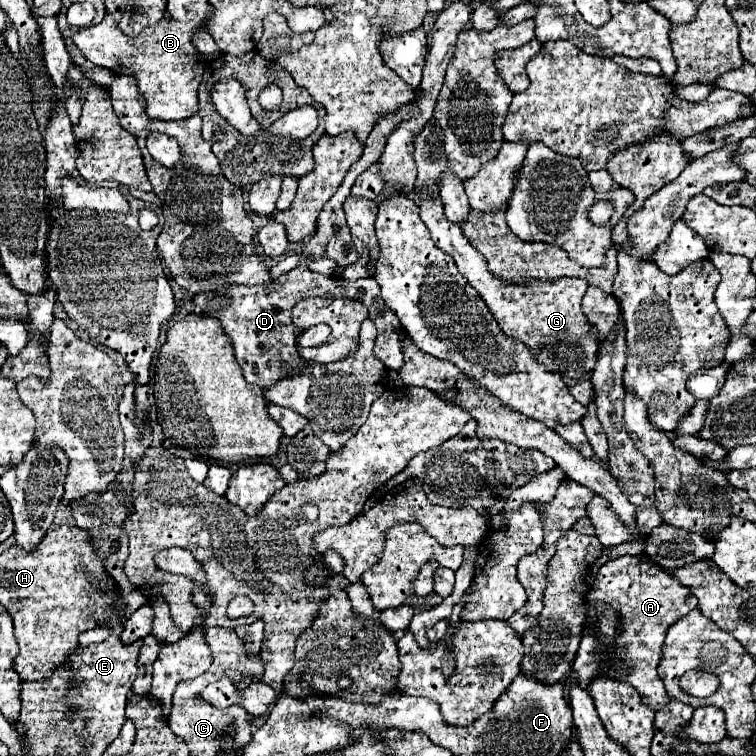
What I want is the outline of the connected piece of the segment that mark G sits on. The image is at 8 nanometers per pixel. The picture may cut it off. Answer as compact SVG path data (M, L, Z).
M423 198L419 208L421 220L429 228L437 248L453 258L459 272L481 294L507 336L525 342L531 348L533 356L537 356L537 360L551 372L563 374L565 382L581 380L593 372L597 362L597 340L595 330L587 326L587 320L581 312L581 298L589 286L585 280L559 278L555 282L531 282L527 286L507 284L505 280L491 276L483 256L475 248L471 248L469 240L461 232L461 226L445 220L443 204L439 204L439 198Z

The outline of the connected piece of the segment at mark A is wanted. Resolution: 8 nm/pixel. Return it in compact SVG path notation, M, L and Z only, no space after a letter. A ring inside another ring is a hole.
M639 554L639 556L621 556L603 564L591 586L589 598L607 602L619 612L623 622L621 634L617 638L617 648L599 656L597 654L601 650L597 648L599 642L593 636L593 632L587 628L581 638L573 668L565 678L567 684L577 684L581 688L587 688L589 680L595 678L601 670L601 674L605 676L631 684L645 698L645 702L651 704L653 710L659 710L663 706L663 688L659 684L657 664L661 660L663 638L667 634L667 628L675 624L675 620L679 620L681 616L685 616L697 606L695 596L687 586L675 580L673 574L659 568L649 556Z

